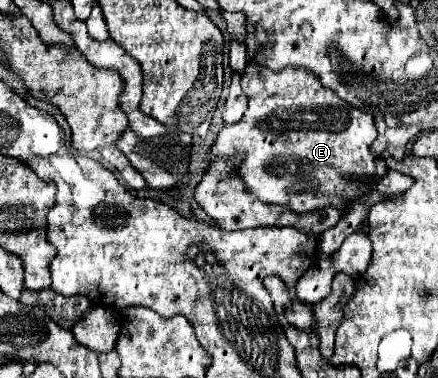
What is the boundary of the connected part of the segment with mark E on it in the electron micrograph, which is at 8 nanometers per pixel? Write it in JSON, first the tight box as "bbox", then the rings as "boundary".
{"bbox":[212,63,388,213],"boundary":[[[250,63],[240,83],[248,95],[248,111],[242,121],[220,131],[212,155],[242,151],[246,161],[238,171],[258,199],[288,205],[296,213],[326,205],[342,209],[348,201],[372,193],[370,181],[364,179],[380,179],[388,173],[384,159],[370,151],[376,139],[374,117],[342,101],[310,71],[286,67],[274,73]]]}

